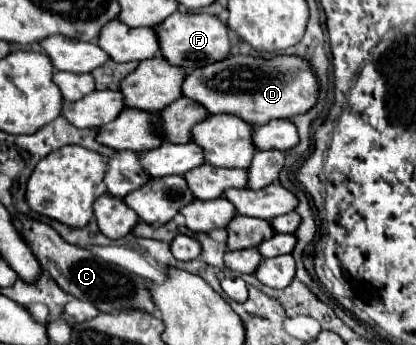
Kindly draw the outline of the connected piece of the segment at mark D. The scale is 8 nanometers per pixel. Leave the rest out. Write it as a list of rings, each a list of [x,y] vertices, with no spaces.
[[[228,56],[216,64],[208,64],[204,68],[196,68],[196,72],[188,74],[182,84],[182,94],[198,104],[202,104],[210,114],[234,114],[252,126],[268,124],[274,118],[290,118],[294,114],[302,114],[316,104],[318,98],[318,80],[308,68],[308,62],[300,56],[272,56],[272,58],[256,58],[256,56]]]

